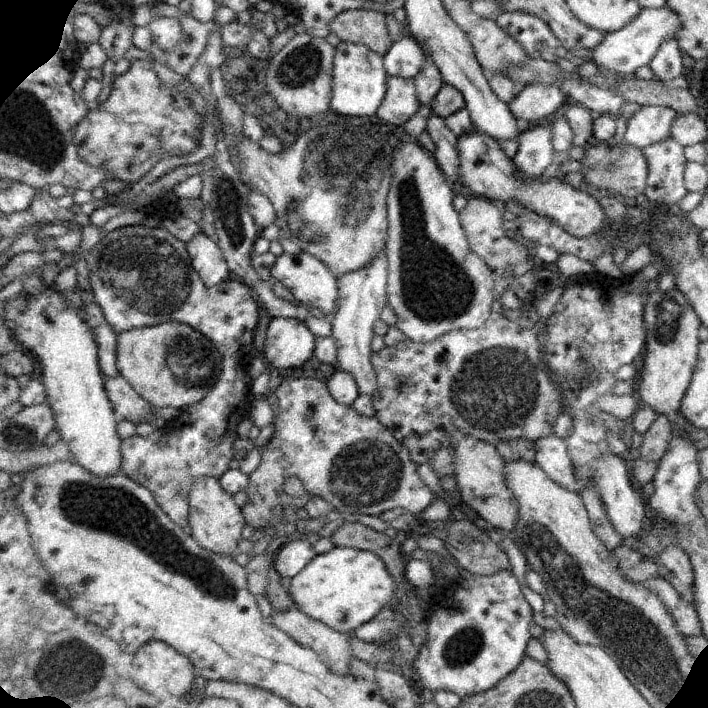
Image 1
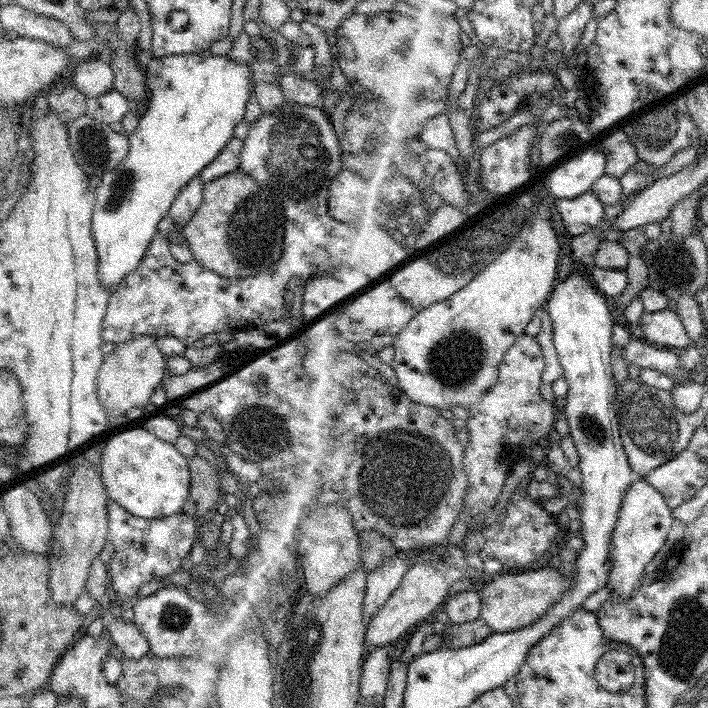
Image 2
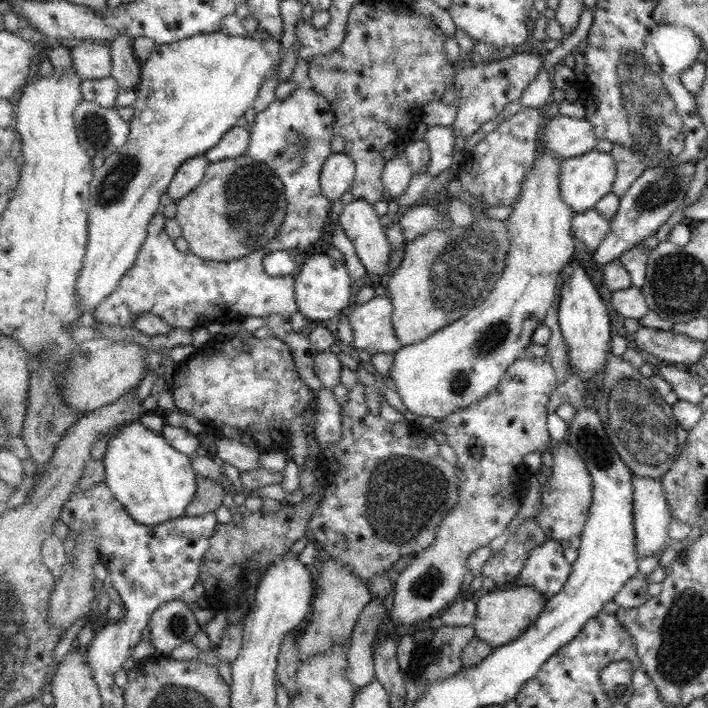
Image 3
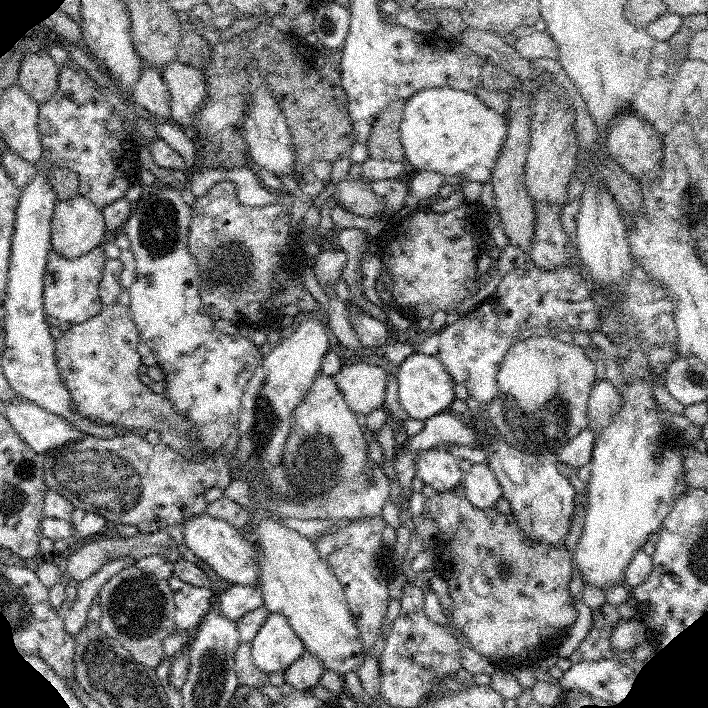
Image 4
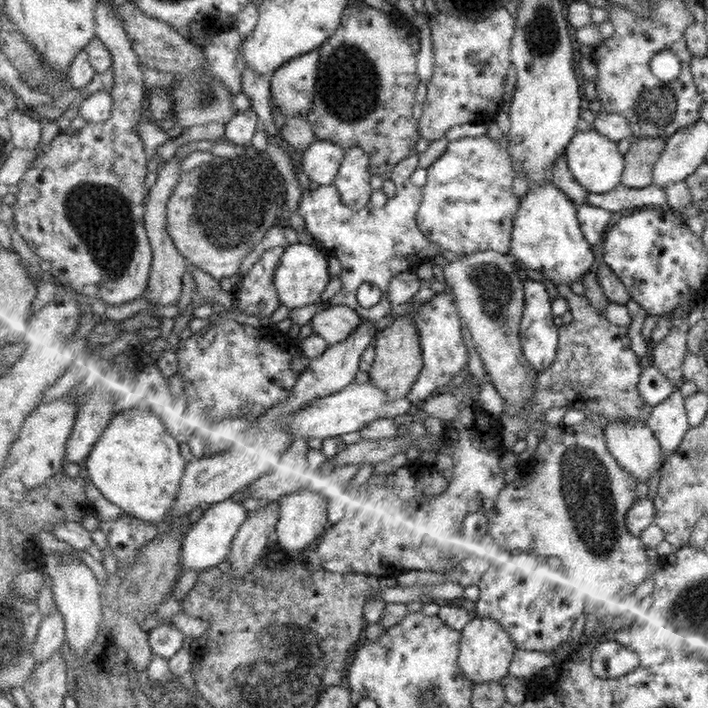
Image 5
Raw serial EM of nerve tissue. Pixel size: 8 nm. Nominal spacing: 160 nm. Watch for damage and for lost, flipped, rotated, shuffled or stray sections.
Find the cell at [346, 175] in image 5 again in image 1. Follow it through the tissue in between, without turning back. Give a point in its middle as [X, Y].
[311, 281]

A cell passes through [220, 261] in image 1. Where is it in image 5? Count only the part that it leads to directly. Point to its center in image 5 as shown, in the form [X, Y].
[322, 163]

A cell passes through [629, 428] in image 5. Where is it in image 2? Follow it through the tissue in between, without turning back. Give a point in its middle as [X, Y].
[646, 520]

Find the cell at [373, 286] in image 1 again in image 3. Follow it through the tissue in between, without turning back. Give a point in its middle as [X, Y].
[373, 322]

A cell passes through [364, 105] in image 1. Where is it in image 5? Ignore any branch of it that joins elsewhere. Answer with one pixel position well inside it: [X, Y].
[596, 161]

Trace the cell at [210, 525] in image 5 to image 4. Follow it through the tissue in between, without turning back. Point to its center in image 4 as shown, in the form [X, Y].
[379, 63]

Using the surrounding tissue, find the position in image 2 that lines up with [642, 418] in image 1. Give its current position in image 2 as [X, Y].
[476, 610]

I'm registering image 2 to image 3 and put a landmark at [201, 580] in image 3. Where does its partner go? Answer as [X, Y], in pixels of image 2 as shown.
[193, 575]

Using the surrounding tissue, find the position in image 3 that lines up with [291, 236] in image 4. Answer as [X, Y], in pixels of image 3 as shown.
[332, 486]

